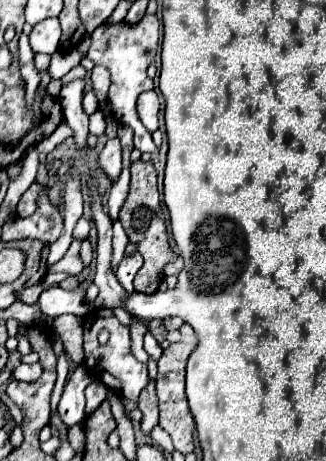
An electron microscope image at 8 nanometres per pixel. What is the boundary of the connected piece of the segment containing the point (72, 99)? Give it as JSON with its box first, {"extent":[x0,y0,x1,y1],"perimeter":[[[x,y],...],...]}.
{"extent":[58,78,88,150],"perimeter":[[[84,78],[68,82],[62,86],[62,92],[58,96],[62,104],[62,112],[70,128],[74,130],[74,140],[78,150],[86,148],[86,136],[88,136],[88,114],[82,110],[82,96],[84,96]]]}

